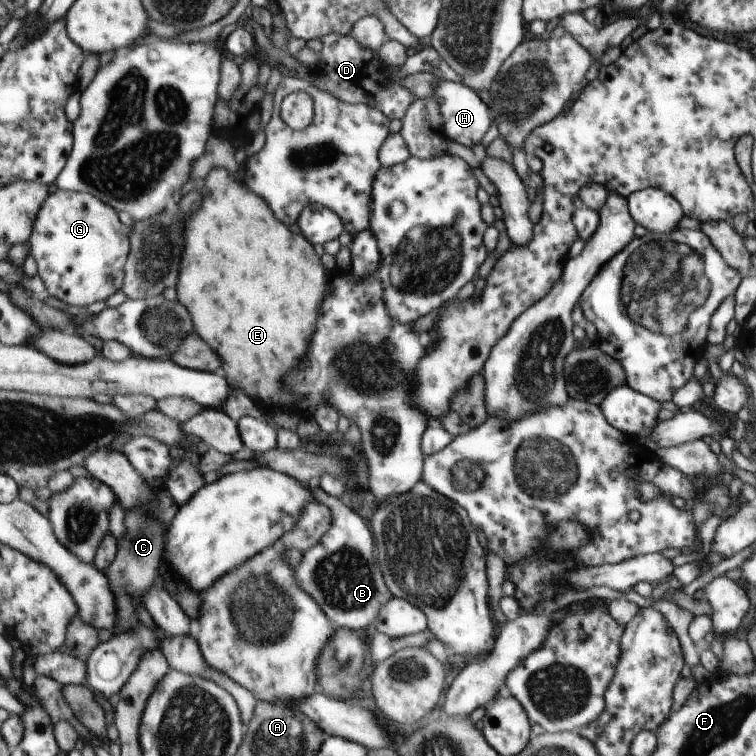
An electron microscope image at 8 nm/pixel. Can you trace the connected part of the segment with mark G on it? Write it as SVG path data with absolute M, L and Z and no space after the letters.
M55 187L37 216L28 246L48 293L63 303L82 307L105 301L121 289L125 264L132 254L129 238L113 206L90 193Z

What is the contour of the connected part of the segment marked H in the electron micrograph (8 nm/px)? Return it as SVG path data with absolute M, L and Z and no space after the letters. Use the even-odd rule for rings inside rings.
M439 79L439 82L435 82L432 96L439 100L441 122L443 122L443 131L447 139L467 148L471 148L483 140L485 132L491 126L491 114L471 88L465 87L460 82Z

